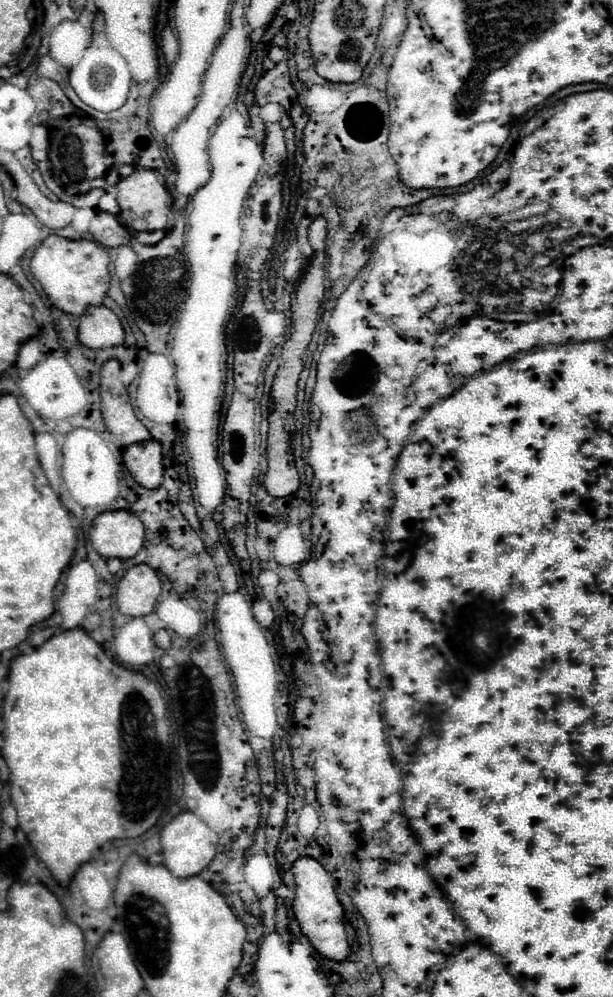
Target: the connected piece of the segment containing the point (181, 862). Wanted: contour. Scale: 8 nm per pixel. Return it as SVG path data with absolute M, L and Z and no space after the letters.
M184 810L172 818L172 822L168 822L162 828L160 834L160 842L162 842L162 856L164 856L164 866L178 878L186 878L186 876L194 876L200 870L204 870L214 854L216 854L216 844L218 844L218 834L192 810Z

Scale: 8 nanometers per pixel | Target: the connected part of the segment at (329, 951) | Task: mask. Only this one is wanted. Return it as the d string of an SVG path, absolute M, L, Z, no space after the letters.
M310 856L298 858L292 866L292 874L296 878L296 898L292 902L292 908L294 908L294 916L300 922L304 936L322 956L330 960L344 960L350 954L350 946L346 940L344 910L336 898L334 882L330 874L324 870L324 866L318 860Z

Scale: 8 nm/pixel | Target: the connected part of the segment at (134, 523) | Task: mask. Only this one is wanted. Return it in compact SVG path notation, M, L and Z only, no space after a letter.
M108 510L94 518L90 542L104 558L132 558L144 542L140 518L128 510Z

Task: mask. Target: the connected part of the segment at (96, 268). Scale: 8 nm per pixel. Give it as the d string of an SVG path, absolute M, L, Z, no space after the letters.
M50 234L36 248L30 262L30 272L42 284L50 302L72 316L80 316L92 304L102 304L102 298L110 286L108 252L94 240L68 240Z

